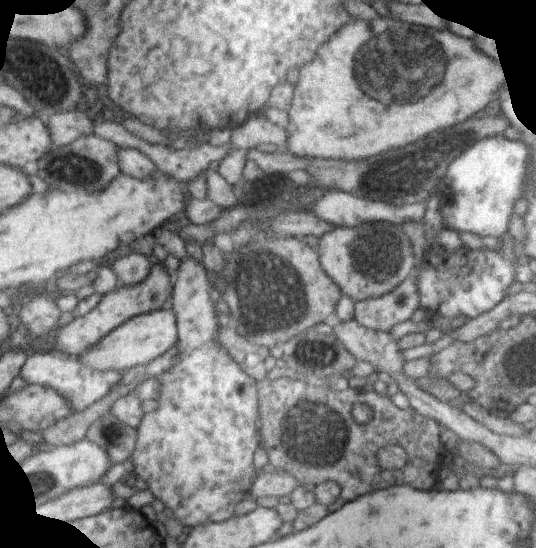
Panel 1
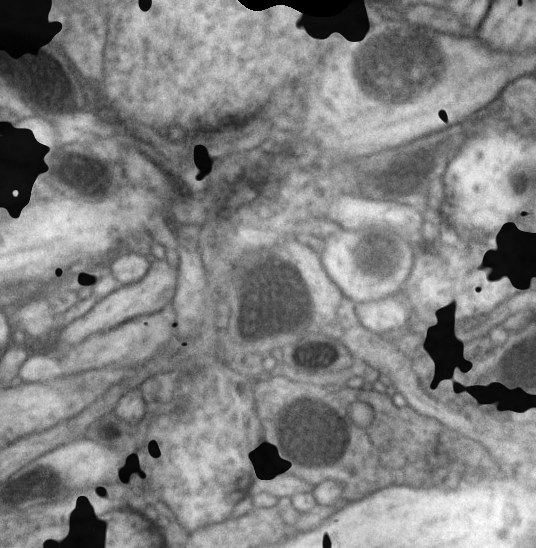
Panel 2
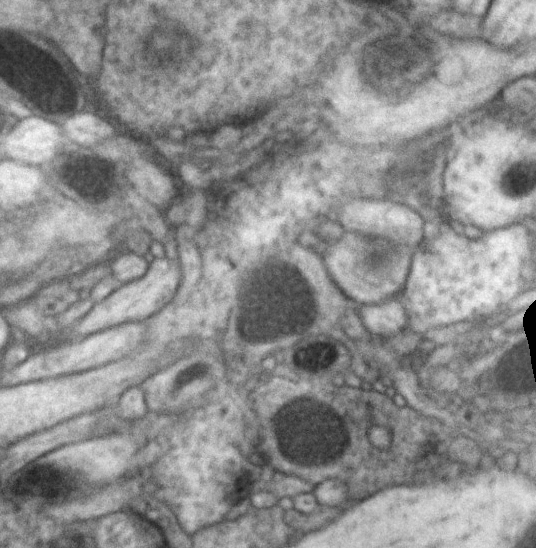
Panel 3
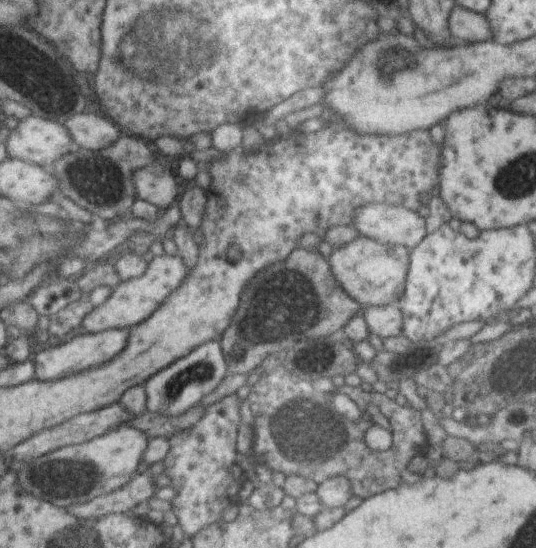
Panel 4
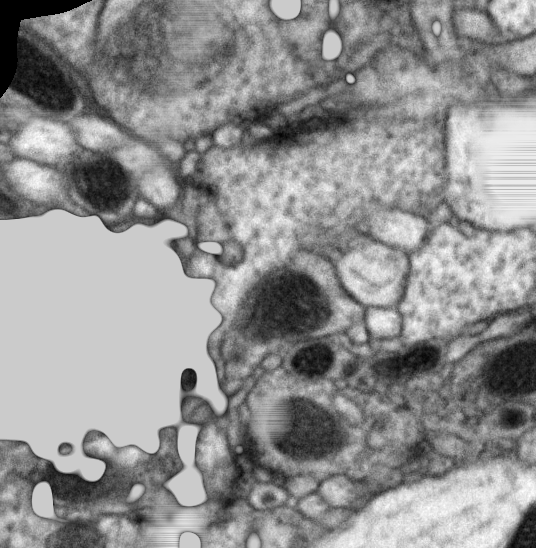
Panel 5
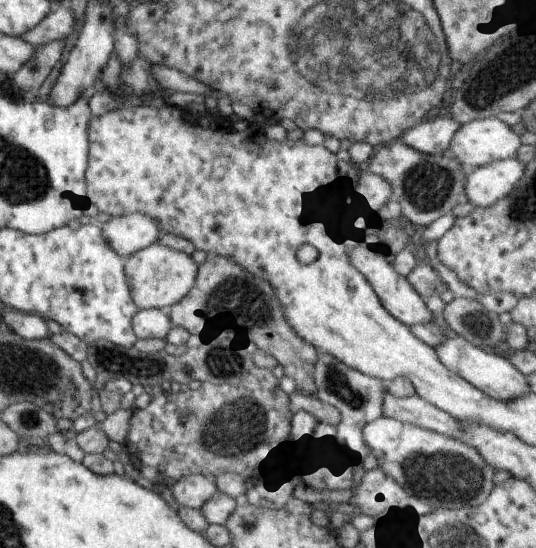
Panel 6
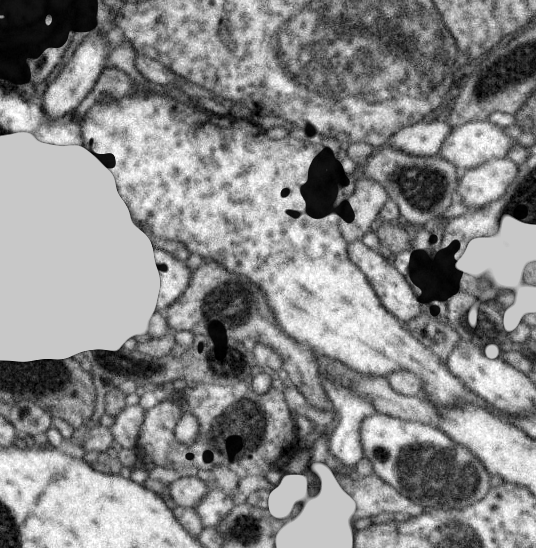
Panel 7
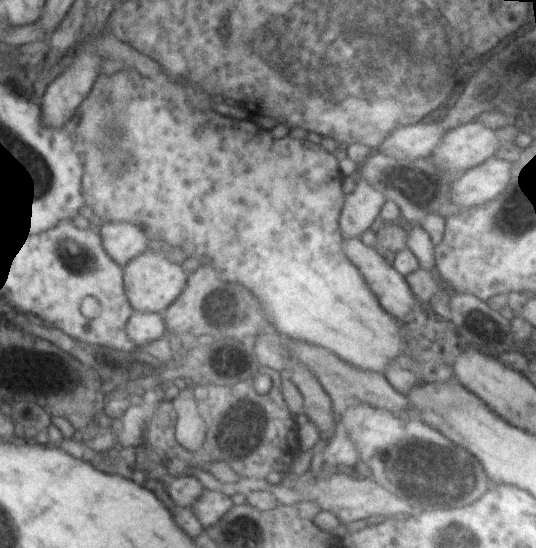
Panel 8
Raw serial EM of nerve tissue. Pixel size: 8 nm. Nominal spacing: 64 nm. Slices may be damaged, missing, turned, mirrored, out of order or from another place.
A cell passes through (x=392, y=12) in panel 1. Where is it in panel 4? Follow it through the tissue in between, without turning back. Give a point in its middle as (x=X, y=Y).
(x=465, y=24)

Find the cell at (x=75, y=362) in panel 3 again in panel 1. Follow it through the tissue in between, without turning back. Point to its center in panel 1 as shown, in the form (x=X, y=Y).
(x=138, y=341)

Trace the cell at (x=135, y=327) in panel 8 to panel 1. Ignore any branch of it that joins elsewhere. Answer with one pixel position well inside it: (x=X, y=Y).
(x=380, y=314)

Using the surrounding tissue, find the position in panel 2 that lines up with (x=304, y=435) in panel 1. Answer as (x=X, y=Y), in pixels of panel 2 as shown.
(x=304, y=435)

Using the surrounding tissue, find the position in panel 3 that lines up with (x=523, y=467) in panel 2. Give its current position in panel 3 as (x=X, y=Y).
(x=523, y=467)

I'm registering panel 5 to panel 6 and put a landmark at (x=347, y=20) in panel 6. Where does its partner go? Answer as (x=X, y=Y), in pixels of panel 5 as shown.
(x=188, y=20)

